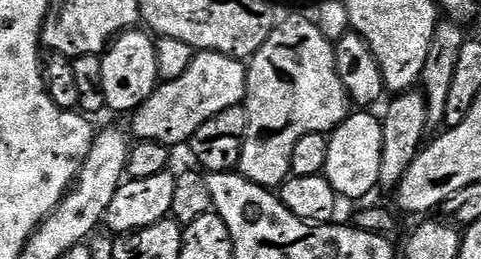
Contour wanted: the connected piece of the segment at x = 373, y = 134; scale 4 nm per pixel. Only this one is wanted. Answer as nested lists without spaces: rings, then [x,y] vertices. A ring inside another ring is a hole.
[[[354,111],[329,134],[328,163],[324,176],[330,180],[339,198],[366,197],[380,182],[380,155],[382,154],[382,123],[370,111]]]

